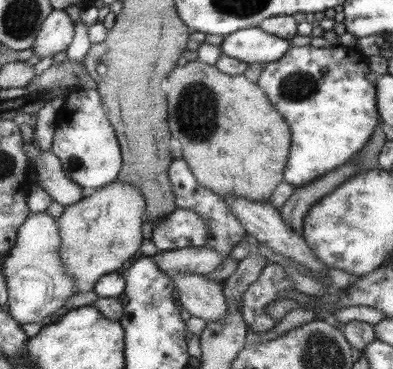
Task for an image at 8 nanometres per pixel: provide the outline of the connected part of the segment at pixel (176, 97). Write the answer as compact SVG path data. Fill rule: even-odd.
M202 60L176 67L168 76L168 83L168 101L171 104L168 124L171 125L172 137L176 137L182 159L187 161L200 184L221 198L244 197L252 201L270 201L274 187L282 181L282 171L286 167L292 141L286 121L266 99L258 83L252 82L244 74L224 73Z

